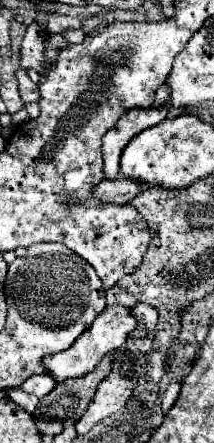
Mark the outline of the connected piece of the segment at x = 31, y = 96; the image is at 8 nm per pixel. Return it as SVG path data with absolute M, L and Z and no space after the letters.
M18 70L18 72L16 72L16 78L18 78L18 84L20 84L20 98L22 98L22 102L24 102L24 104L38 102L38 100L40 100L38 84L34 84L24 70Z

